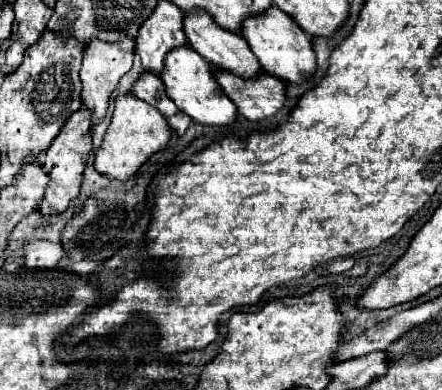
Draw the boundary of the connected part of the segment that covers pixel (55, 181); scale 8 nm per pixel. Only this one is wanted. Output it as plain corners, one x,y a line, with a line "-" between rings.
84,107
80,111
76,111
76,115
72,115
72,119
68,119
68,123
62,127
60,135
52,141
52,147
46,151
42,169
48,173
50,183
46,189
46,195
40,203
40,213
44,217
50,215
60,215
64,213
70,203
80,195
80,185
82,185
82,175
86,169
86,163
90,159
92,153
92,139
90,139
90,115
88,111
84,111

